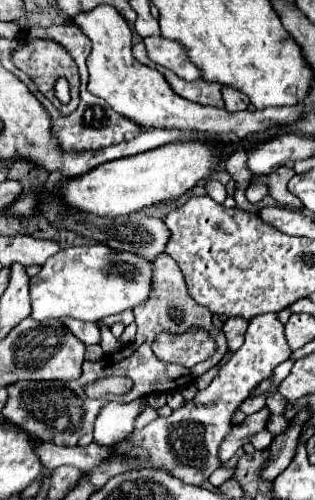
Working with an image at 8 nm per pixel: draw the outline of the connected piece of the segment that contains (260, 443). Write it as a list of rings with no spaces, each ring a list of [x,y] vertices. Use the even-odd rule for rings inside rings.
[[[264,428],[262,432],[256,432],[256,434],[254,434],[254,438],[250,440],[250,444],[252,444],[256,450],[260,450],[260,452],[262,452],[262,450],[268,450],[268,446],[270,446],[272,438],[274,438],[274,436],[270,436],[270,434],[266,432],[266,428]]]

